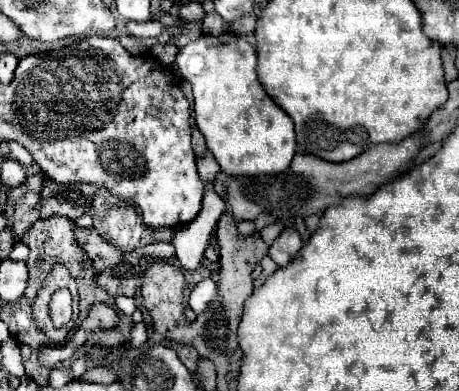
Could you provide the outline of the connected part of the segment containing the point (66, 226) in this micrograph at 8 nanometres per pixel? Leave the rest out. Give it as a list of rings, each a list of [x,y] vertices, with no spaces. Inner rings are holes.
[[[50,216],[46,220],[38,220],[30,230],[38,232],[38,244],[44,248],[44,258],[46,258],[46,252],[48,252],[50,254],[50,262],[62,264],[70,272],[72,278],[98,278],[94,262],[88,258],[88,254],[76,242],[74,222],[70,218],[66,218],[66,216]]]

